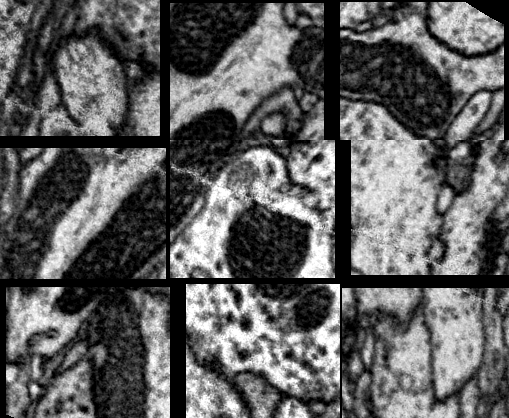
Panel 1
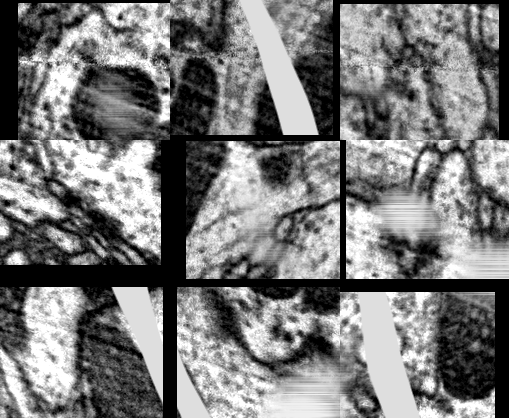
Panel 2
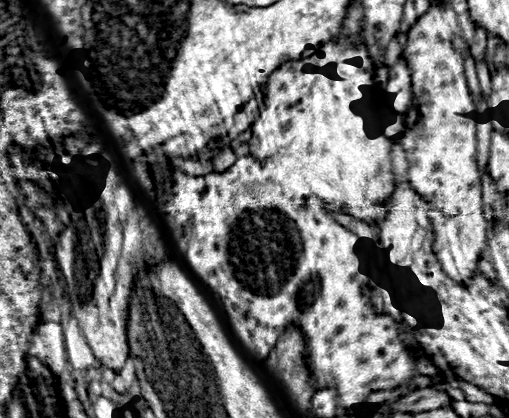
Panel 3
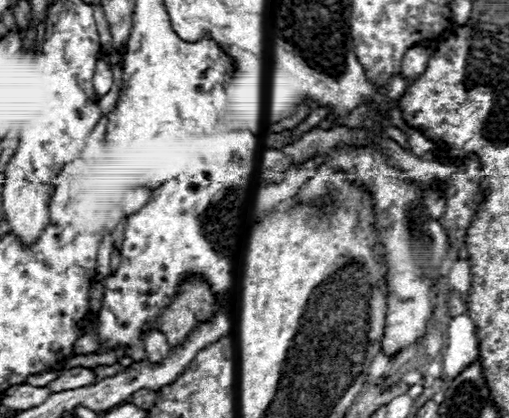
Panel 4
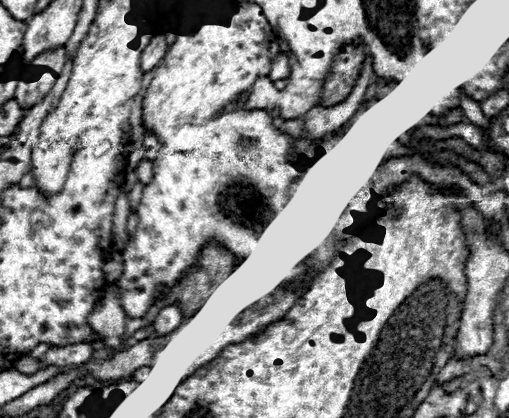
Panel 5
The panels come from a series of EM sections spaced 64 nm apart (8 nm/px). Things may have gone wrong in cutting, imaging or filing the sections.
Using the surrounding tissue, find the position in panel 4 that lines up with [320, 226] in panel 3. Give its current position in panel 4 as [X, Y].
[177, 203]

